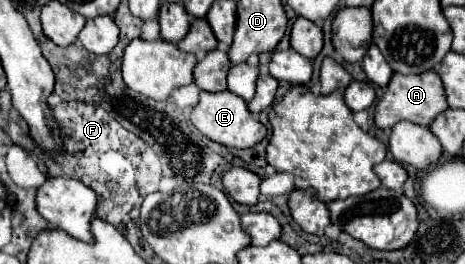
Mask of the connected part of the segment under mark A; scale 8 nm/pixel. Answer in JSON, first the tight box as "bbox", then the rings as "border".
{"bbox":[375,71,447,129],"border":[[[427,71],[421,75],[401,75],[395,73],[387,85],[383,99],[375,107],[375,125],[379,129],[391,129],[399,121],[411,121],[419,125],[429,125],[439,113],[447,109],[447,101],[443,97],[443,85],[435,71]]]}

